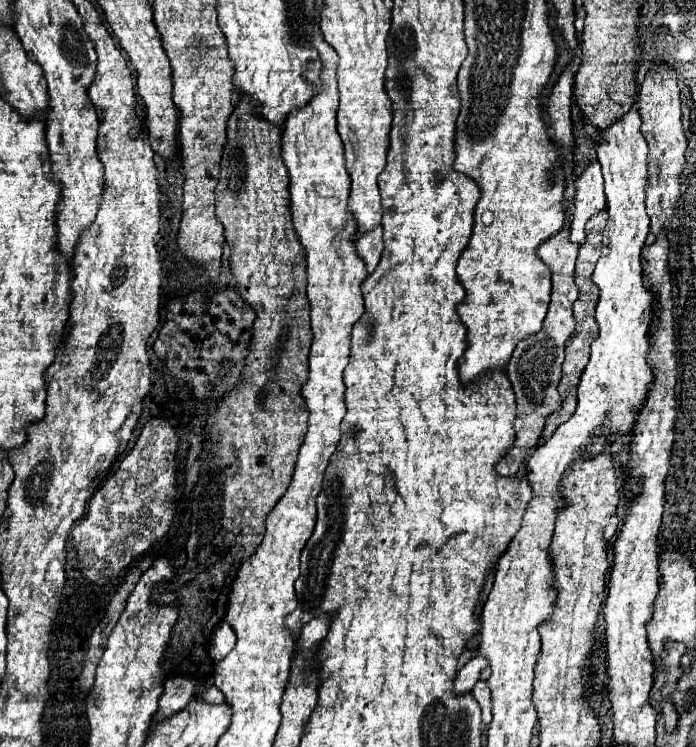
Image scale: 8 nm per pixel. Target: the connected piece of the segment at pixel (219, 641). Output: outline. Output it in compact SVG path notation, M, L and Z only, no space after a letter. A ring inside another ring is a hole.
M220 623L220 627L214 629L210 639L212 661L218 663L230 649L232 649L232 627L228 627L228 623Z

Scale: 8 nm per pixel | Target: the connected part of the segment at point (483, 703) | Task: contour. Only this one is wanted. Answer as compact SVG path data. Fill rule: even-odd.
M478 681L474 685L472 693L474 693L476 701L482 707L482 723L488 727L490 725L490 719L492 719L492 711L490 711L490 689L488 689L488 685L484 681Z

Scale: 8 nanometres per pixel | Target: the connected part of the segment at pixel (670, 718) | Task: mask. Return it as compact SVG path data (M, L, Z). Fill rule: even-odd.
M662 701L662 719L664 719L666 731L674 731L674 727L678 723L678 713L668 701Z

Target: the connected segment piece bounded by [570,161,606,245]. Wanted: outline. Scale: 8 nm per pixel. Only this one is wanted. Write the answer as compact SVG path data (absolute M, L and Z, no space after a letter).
M592 161L576 179L574 179L574 207L572 207L572 223L570 223L570 241L582 245L586 239L584 225L586 221L606 207L604 197L604 179L600 171L600 163Z

